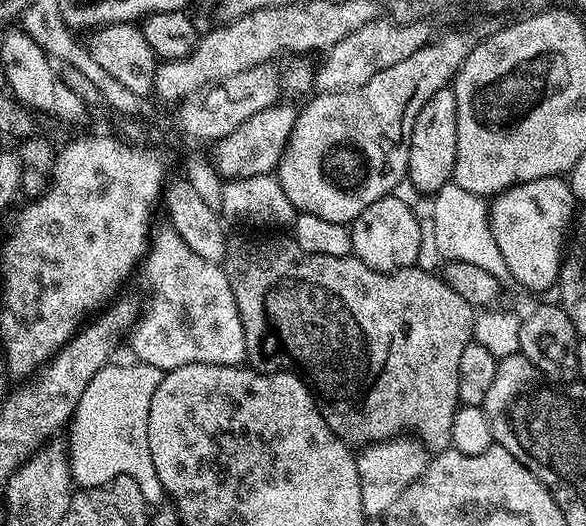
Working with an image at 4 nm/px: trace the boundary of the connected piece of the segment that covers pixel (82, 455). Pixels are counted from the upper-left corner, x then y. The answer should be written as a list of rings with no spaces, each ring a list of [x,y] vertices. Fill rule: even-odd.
[[[139,361],[113,362],[103,367],[86,385],[67,428],[66,449],[70,458],[72,481],[77,488],[106,485],[114,477],[134,477],[142,489],[145,503],[155,505],[165,498],[162,481],[154,473],[148,440],[148,414],[154,389],[163,381],[165,372]]]

